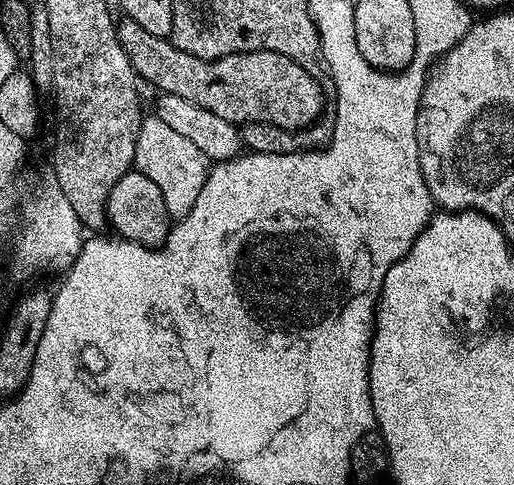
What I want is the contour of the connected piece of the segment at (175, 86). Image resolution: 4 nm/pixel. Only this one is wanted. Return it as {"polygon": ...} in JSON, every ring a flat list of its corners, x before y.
{"polygon":[[123,19,117,25,118,41,128,54,135,72,143,81,146,80,159,93,167,96,188,98,188,102,196,102,204,106,204,110,212,110,224,122,232,122,239,126,245,124,275,124,278,128,306,128,322,112,322,88,318,80,309,72,306,64,298,64,284,54,276,54,268,50,259,52,241,52,235,56,225,56,215,60,196,58,196,54,188,54,174,47,169,39,148,34,136,22]]}

